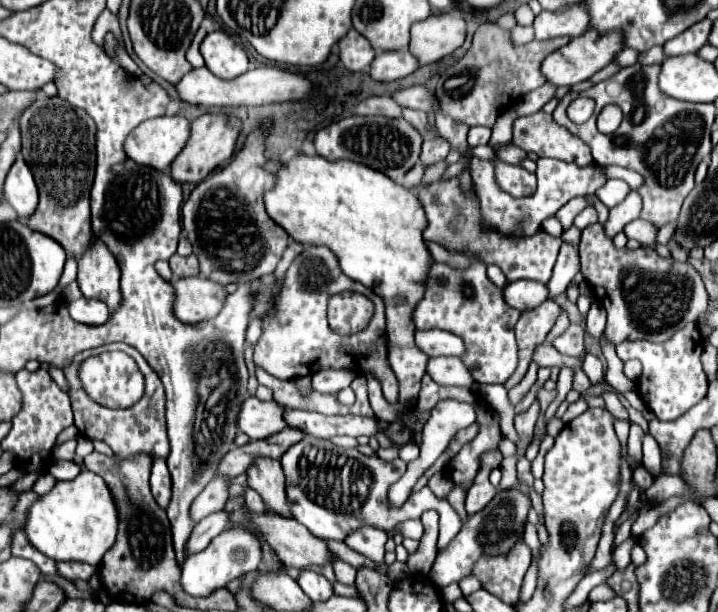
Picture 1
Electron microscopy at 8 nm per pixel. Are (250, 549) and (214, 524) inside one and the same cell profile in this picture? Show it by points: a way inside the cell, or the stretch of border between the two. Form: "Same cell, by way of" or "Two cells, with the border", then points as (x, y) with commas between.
Two cells, with the border (185, 559), (197, 554), (199, 551), (204, 551), (217, 535), (220, 535), (228, 528)

